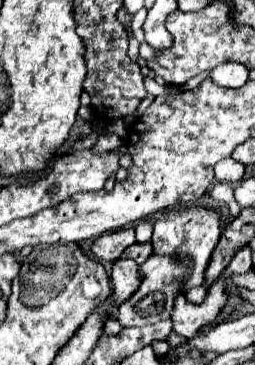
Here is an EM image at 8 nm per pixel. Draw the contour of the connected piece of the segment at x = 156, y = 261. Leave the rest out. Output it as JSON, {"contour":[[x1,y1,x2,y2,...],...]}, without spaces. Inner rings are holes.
{"contour":[[150,256,144,264,142,264,142,286,134,292,134,296,130,300,126,300,120,308,118,308,118,322,122,326,146,326,146,324,156,324,160,320,170,318,172,314,172,306,176,296,182,292,182,274,186,270,182,270,182,266,178,266,178,262,174,262,174,258,166,258,166,256]]}

